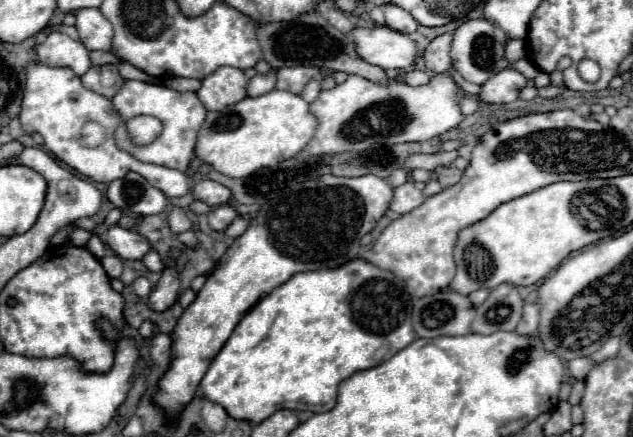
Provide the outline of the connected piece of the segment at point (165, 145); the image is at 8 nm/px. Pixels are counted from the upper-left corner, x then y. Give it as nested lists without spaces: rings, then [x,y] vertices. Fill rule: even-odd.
[[[127,80],[125,86],[111,98],[111,102],[113,102],[115,110],[123,116],[123,120],[129,120],[129,118],[141,116],[141,114],[149,114],[149,116],[155,116],[163,122],[161,136],[157,136],[155,142],[145,144],[145,146],[137,146],[135,142],[131,142],[131,136],[125,128],[125,122],[121,122],[121,126],[115,132],[115,140],[117,140],[117,146],[121,146],[121,150],[133,154],[141,162],[159,164],[165,168],[175,168],[175,170],[185,172],[185,168],[193,160],[197,132],[203,126],[205,116],[207,116],[207,110],[203,106],[203,102],[199,102],[195,92],[177,92],[177,90],[161,86],[161,84]]]

